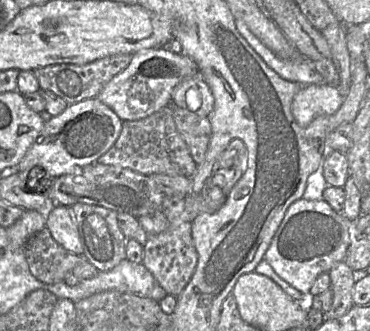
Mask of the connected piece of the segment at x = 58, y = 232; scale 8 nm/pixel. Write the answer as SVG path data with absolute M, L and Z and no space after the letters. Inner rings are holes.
M55 206L46 213L46 227L66 250L82 256L83 247L71 207Z

